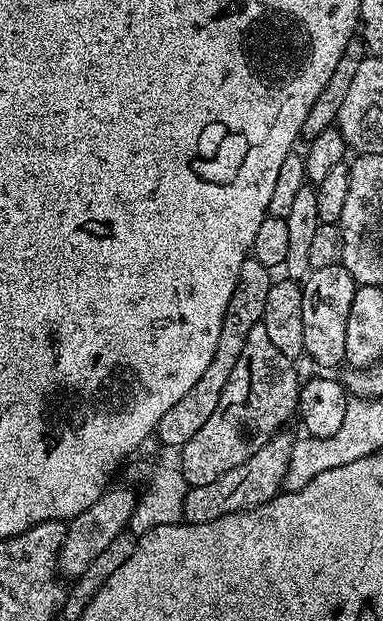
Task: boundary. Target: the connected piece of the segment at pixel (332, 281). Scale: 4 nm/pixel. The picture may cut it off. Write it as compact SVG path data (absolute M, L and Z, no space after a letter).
M336 264L335 266L323 266L322 268L314 268L310 271L309 275L305 277L303 281L303 346L305 347L304 355L310 356L315 363L318 364L318 369L321 370L333 370L338 363L339 365L345 359L345 351L347 350L347 314L351 314L351 302L355 299L355 290L359 287L357 283L351 278L351 274L343 265Z

